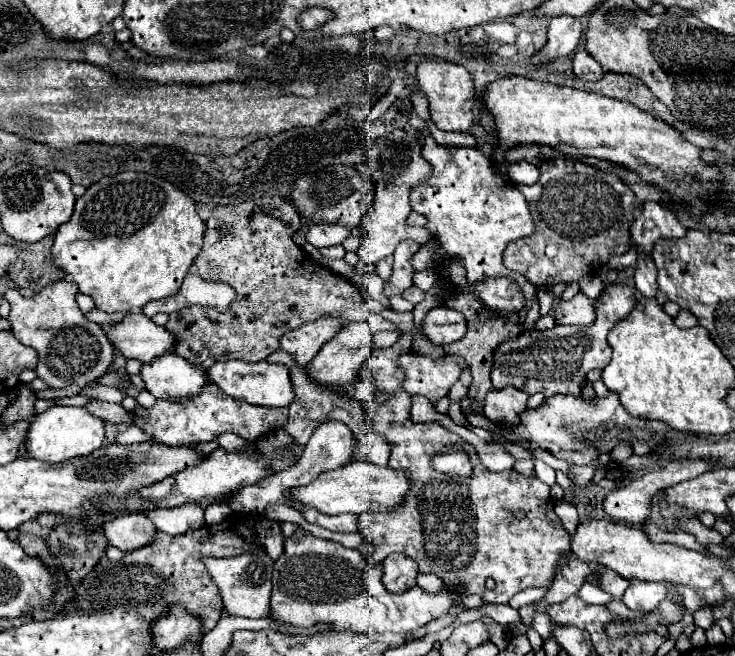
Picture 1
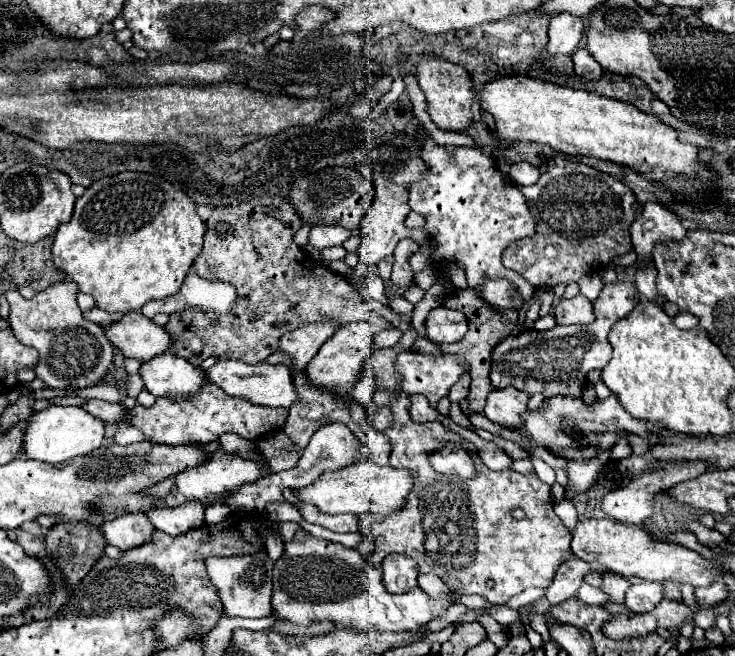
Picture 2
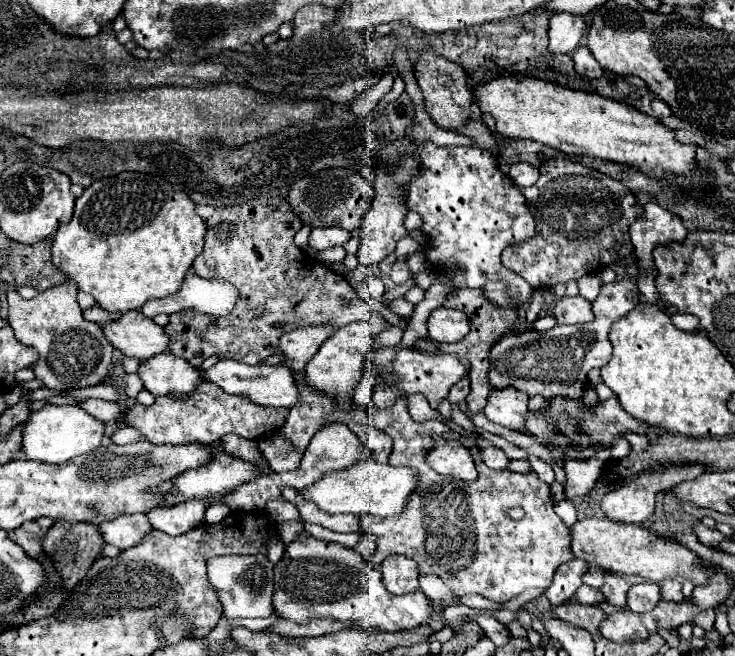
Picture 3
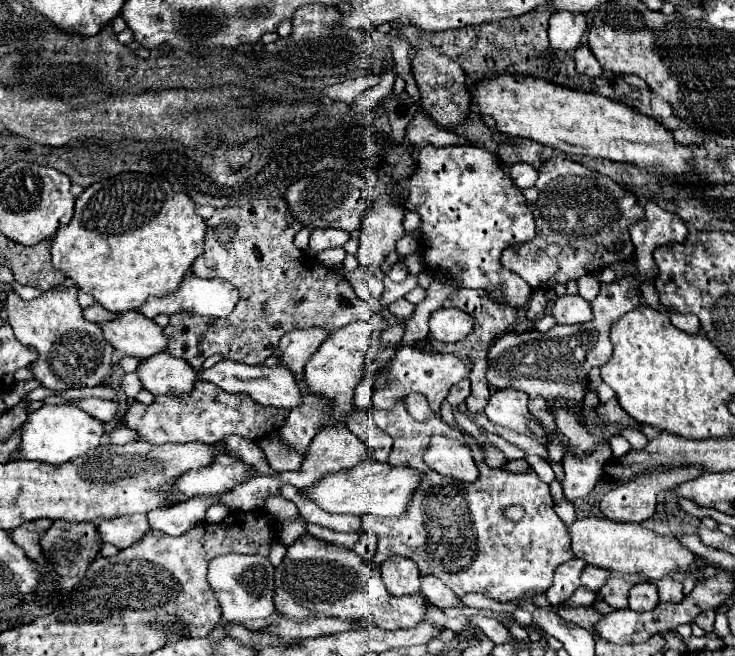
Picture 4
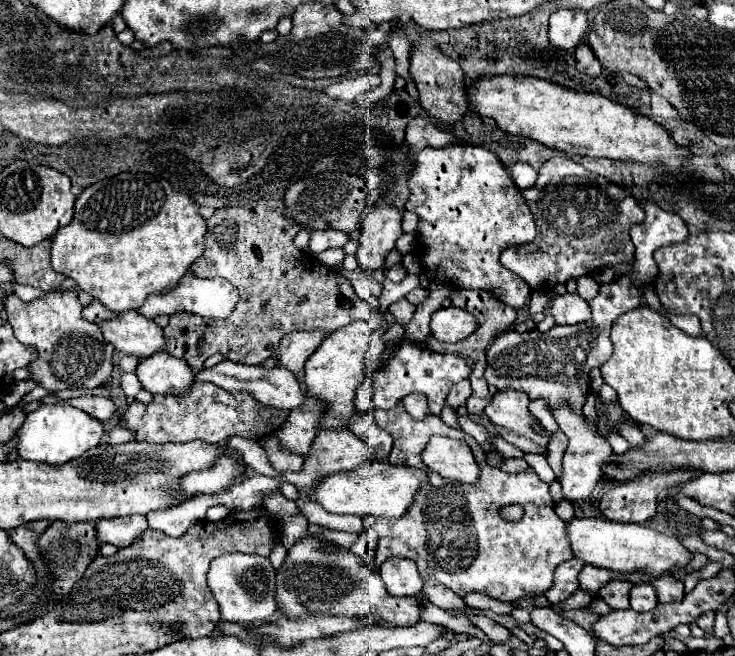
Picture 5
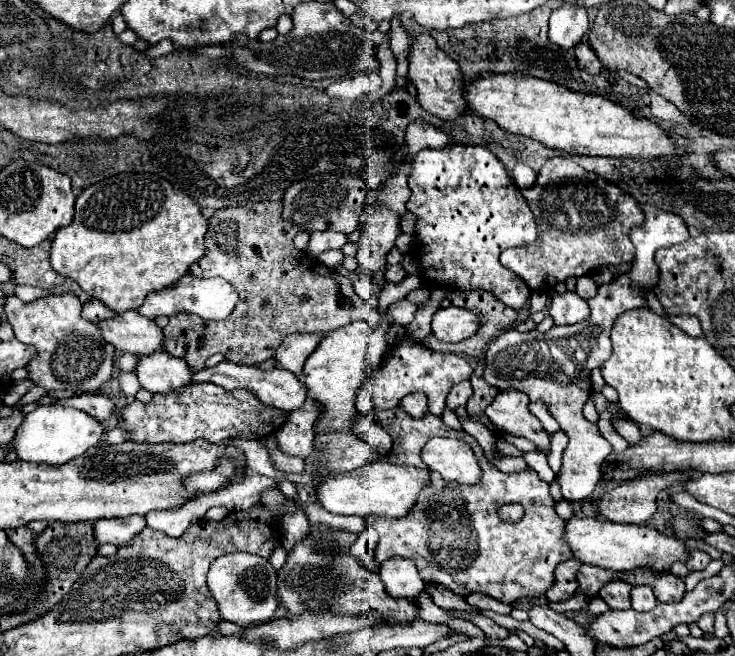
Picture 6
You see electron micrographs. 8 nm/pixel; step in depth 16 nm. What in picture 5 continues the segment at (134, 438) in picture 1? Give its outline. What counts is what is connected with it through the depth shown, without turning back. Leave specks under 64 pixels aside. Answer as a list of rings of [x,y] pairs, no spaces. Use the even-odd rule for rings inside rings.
[[[114,428],[108,436],[110,436],[110,444],[126,444],[134,440],[134,434],[126,428]]]

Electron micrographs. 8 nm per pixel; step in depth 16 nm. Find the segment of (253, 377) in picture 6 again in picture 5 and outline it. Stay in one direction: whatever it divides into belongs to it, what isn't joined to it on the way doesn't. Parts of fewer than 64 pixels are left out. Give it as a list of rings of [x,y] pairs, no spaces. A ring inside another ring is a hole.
[[[222,360],[208,370],[200,370],[196,374],[196,380],[198,382],[212,382],[212,384],[224,388],[226,392],[242,392],[244,390],[244,392],[252,394],[252,398],[258,400],[260,404],[284,408],[284,410],[292,410],[292,408],[300,406],[304,400],[304,390],[300,386],[298,378],[280,366],[264,368],[264,366],[248,366],[248,364],[238,364],[232,360]]]

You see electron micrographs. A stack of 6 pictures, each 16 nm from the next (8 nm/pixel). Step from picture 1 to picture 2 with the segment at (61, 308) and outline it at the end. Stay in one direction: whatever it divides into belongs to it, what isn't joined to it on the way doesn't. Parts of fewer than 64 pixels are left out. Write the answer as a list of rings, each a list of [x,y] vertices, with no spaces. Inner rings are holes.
[[[74,282],[52,284],[30,300],[22,298],[18,290],[6,292],[6,300],[10,302],[8,322],[12,332],[22,344],[36,346],[36,350],[38,346],[42,348],[38,352],[40,360],[34,372],[48,388],[86,388],[98,384],[112,368],[114,346],[108,342],[104,330],[98,324],[84,320],[82,310],[76,304],[76,294],[78,286]]]

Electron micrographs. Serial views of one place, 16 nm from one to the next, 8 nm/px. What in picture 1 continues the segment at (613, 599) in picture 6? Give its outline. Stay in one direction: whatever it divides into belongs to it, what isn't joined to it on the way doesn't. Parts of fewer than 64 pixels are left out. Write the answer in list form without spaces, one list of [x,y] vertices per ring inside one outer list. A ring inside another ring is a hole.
[[[600,568],[596,570],[600,576],[600,588],[608,594],[612,594],[612,598],[622,598],[624,588],[628,588],[628,580],[624,580],[622,576],[618,576],[616,572],[612,572],[610,568]]]

